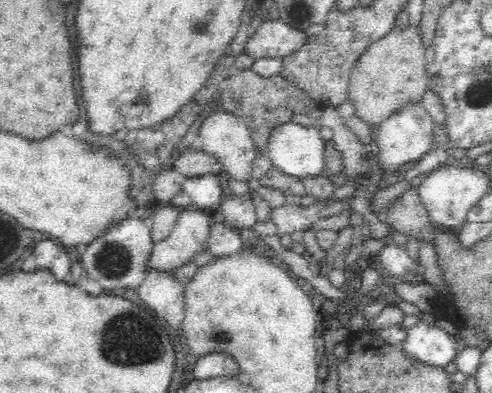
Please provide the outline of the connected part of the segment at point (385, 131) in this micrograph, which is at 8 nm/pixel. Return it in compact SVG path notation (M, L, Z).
M422 103L407 106L392 117L382 121L376 129L376 145L378 145L378 163L383 175L400 171L406 163L418 162L431 149L435 123L432 116L424 109Z

